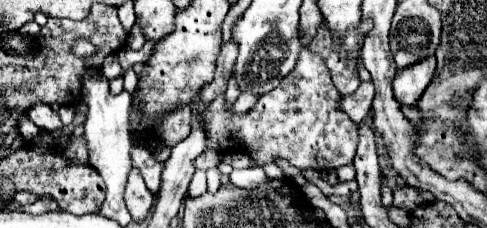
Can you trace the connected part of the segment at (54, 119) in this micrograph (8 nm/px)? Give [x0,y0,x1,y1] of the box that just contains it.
[26,102,62,130]

